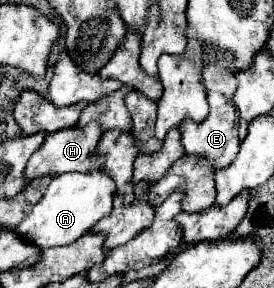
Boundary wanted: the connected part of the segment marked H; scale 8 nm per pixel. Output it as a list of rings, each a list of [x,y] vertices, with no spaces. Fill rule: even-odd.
[[[87,124],[85,128],[65,128],[61,132],[49,134],[43,142],[43,146],[31,156],[27,170],[25,170],[25,182],[29,184],[35,178],[41,176],[59,176],[65,172],[91,172],[97,170],[97,164],[103,164],[103,156],[101,158],[93,158],[97,142],[101,138],[101,128],[99,124]]]

